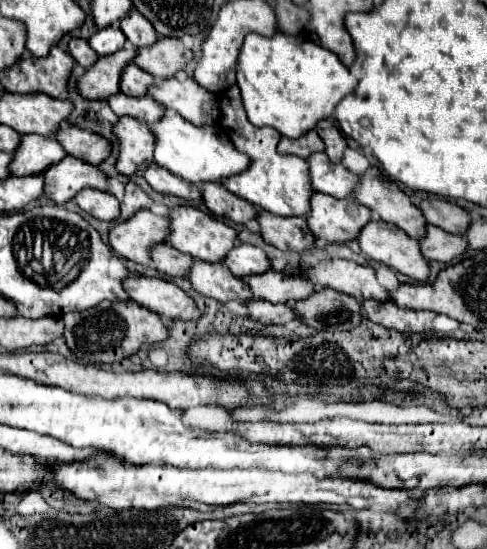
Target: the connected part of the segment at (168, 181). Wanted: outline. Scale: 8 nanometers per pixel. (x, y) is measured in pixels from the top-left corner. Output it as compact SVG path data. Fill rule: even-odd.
M155 163L143 173L147 183L163 195L175 195L189 201L201 201L201 191L193 183L185 183L185 179L177 179L171 171L165 171L163 167L157 167Z

